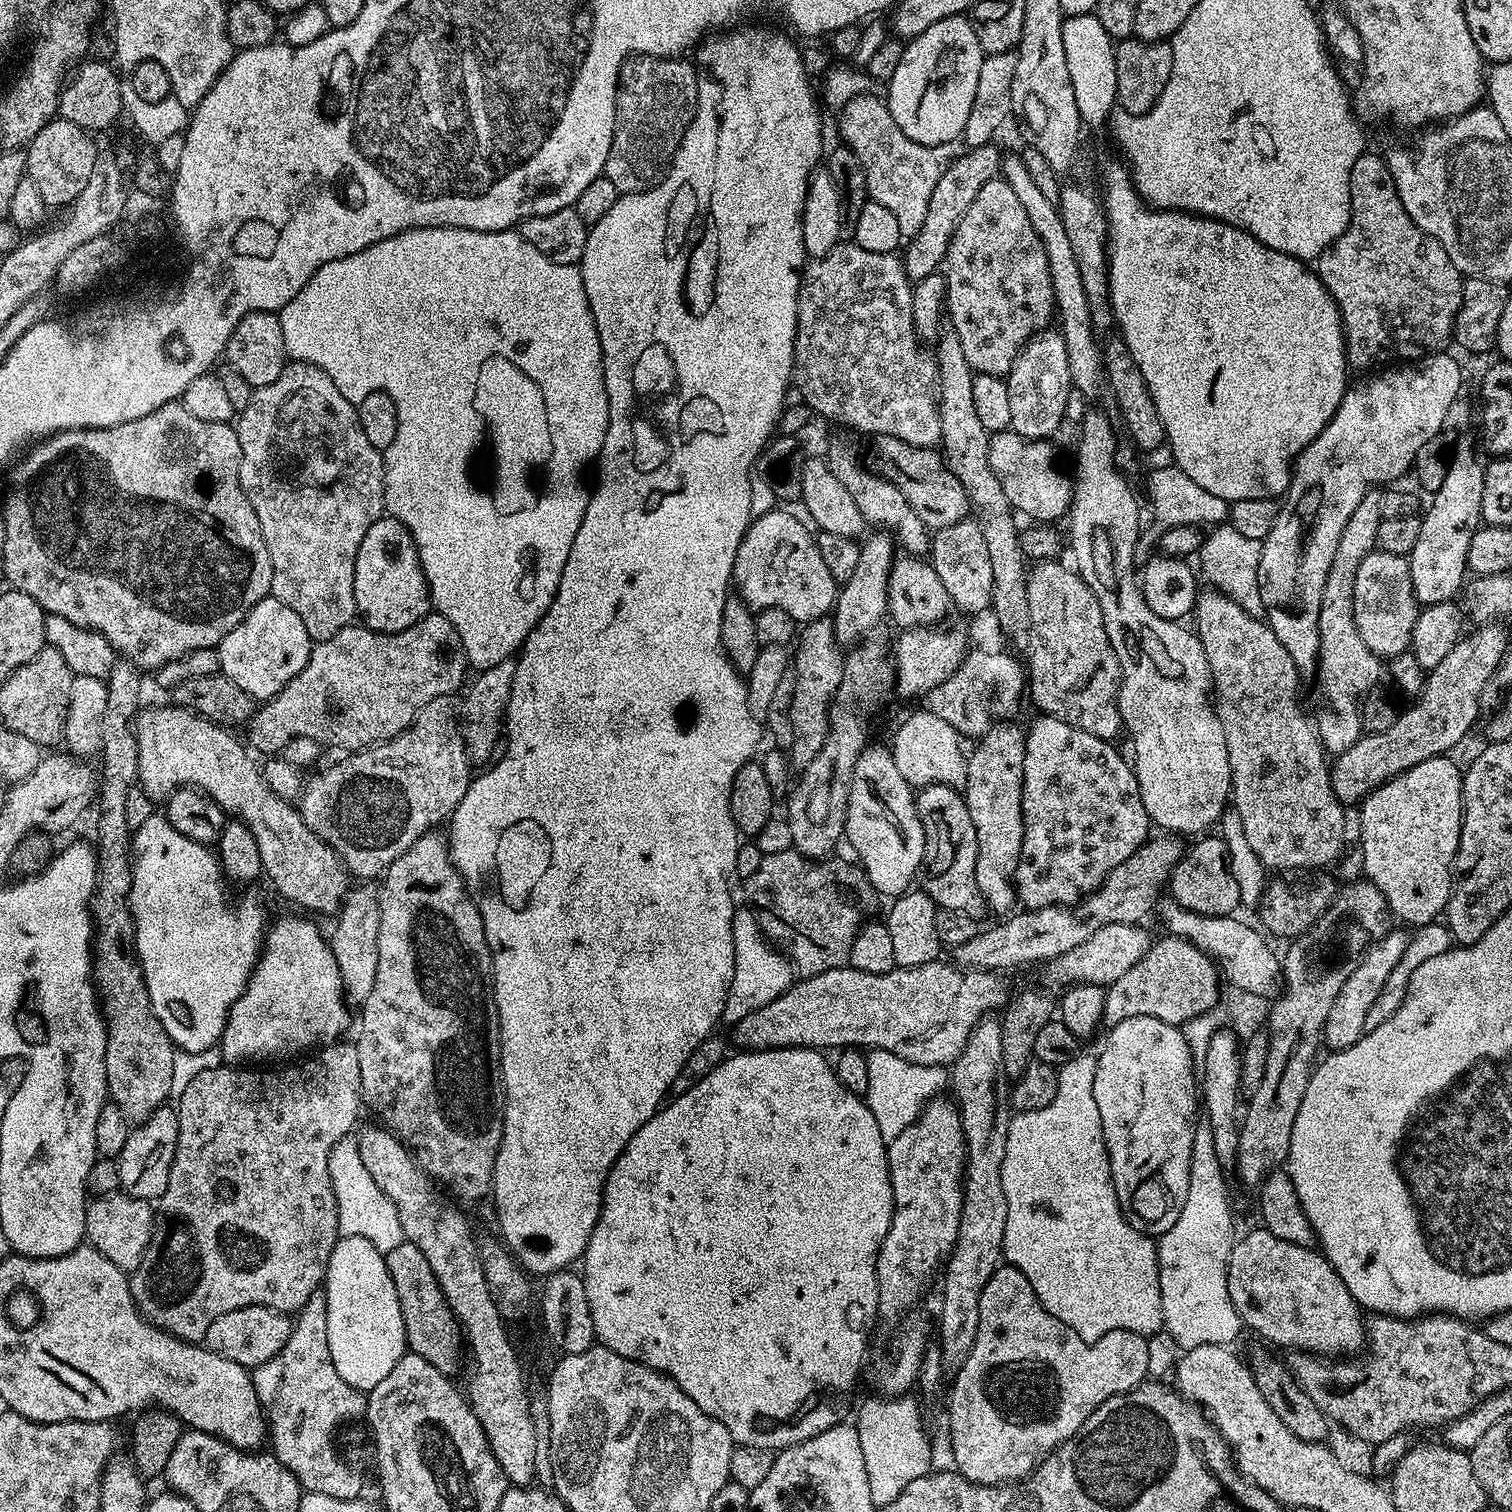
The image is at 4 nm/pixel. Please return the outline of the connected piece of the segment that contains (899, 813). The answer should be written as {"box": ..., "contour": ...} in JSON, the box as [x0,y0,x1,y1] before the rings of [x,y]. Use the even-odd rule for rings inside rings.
{"box":[844,747,924,897],"contour":[[[865,747],[852,775],[848,813],[844,819],[846,844],[860,857],[859,863],[881,897],[903,896],[913,887],[924,857],[924,831],[918,818],[912,785],[902,778],[887,747]]]}

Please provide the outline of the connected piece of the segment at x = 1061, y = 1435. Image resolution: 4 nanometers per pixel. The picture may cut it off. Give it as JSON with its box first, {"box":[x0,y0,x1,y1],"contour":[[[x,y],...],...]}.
{"box":[948,1266,1152,1486],"contour":[[[1011,1266],[996,1268],[994,1274],[990,1274],[990,1282],[986,1282],[986,1287],[982,1290],[982,1298],[978,1302],[978,1338],[974,1338],[974,1346],[970,1350],[966,1362],[954,1374],[953,1380],[956,1381],[953,1382],[952,1393],[948,1396],[948,1436],[952,1439],[952,1460],[956,1463],[955,1471],[975,1484],[995,1486],[1023,1480],[1059,1444],[1069,1440],[1084,1425],[1086,1418],[1090,1418],[1092,1411],[1098,1406],[1102,1406],[1102,1402],[1106,1402],[1106,1398],[1114,1398],[1118,1394],[1128,1392],[1131,1388],[1145,1383],[1147,1376],[1144,1375],[1147,1374],[1148,1363],[1152,1360],[1151,1354],[1148,1353],[1148,1344],[1150,1344],[1149,1337],[1139,1336],[1130,1330],[1110,1330],[1110,1334],[1098,1338],[1093,1344],[1088,1344],[1082,1338],[1078,1338],[1078,1334],[1074,1334],[1074,1330],[1070,1330],[1070,1326],[1066,1326],[1066,1322],[1058,1322],[1058,1318],[1054,1318],[1054,1314],[1045,1310],[1042,1302],[1038,1302],[1038,1294],[1034,1294],[1034,1286],[1030,1286],[1030,1282],[1026,1282],[1026,1274],[1022,1274],[1022,1270]]]}

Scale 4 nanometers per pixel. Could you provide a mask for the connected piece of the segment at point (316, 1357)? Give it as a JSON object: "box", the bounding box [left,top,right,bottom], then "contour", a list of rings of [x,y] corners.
{"box":[270,1291,366,1500],"contour":[[[316,1291],[304,1303],[295,1317],[290,1338],[278,1358],[282,1362],[282,1382],[278,1386],[276,1401],[270,1406],[271,1451],[278,1462],[282,1462],[286,1470],[294,1474],[294,1478],[298,1478],[304,1492],[330,1494],[343,1500],[357,1499],[363,1493],[360,1491],[364,1488],[364,1480],[350,1465],[344,1464],[343,1458],[336,1453],[336,1444],[338,1448],[338,1433],[345,1427],[343,1424],[365,1415],[366,1396],[357,1388],[342,1382],[338,1370],[334,1370],[334,1362],[330,1358],[330,1342],[326,1342],[326,1298],[323,1291]]]}

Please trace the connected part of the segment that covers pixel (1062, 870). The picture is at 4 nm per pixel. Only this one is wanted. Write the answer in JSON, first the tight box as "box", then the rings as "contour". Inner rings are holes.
{"box":[1014,715,1150,909],"contour":[[[1037,715],[1032,725],[1027,725],[1024,737],[1024,781],[1022,782],[1022,814],[1024,815],[1024,837],[1020,847],[1020,861],[1016,867],[1014,883],[1016,886],[1016,899],[1025,909],[1049,908],[1055,904],[1075,906],[1084,897],[1099,888],[1100,883],[1114,870],[1114,866],[1122,866],[1130,854],[1134,854],[1149,839],[1150,821],[1146,814],[1146,806],[1142,806],[1142,794],[1138,786],[1138,778],[1133,765],[1122,760],[1122,754],[1115,743],[1094,738],[1094,734],[1086,734],[1086,730],[1078,730],[1066,722],[1053,716]]]}

